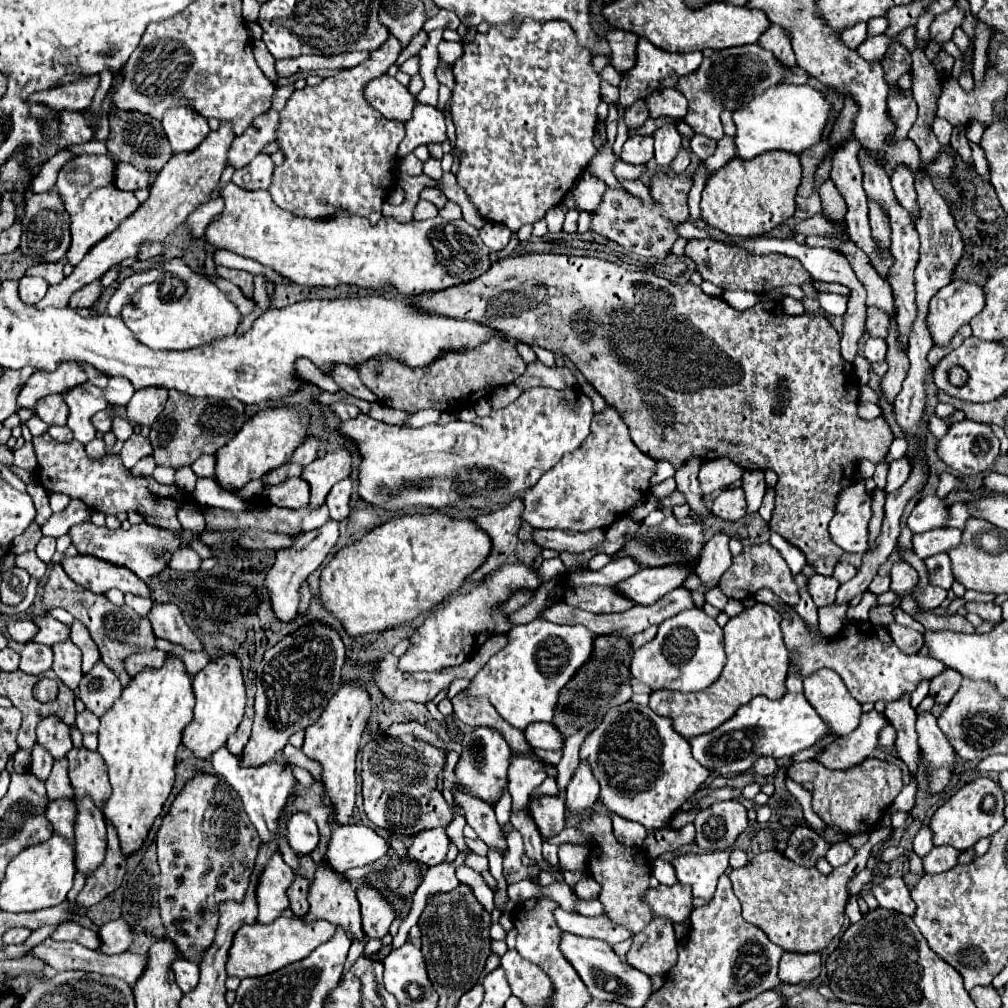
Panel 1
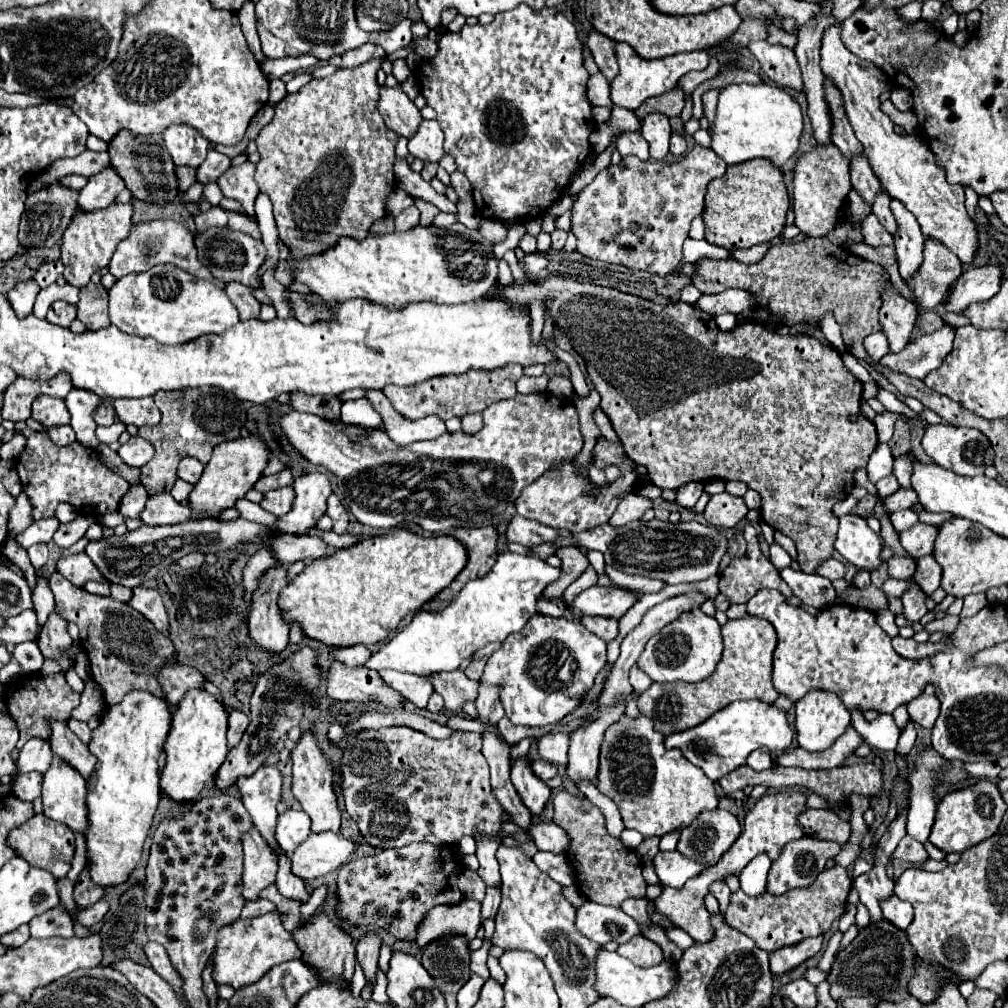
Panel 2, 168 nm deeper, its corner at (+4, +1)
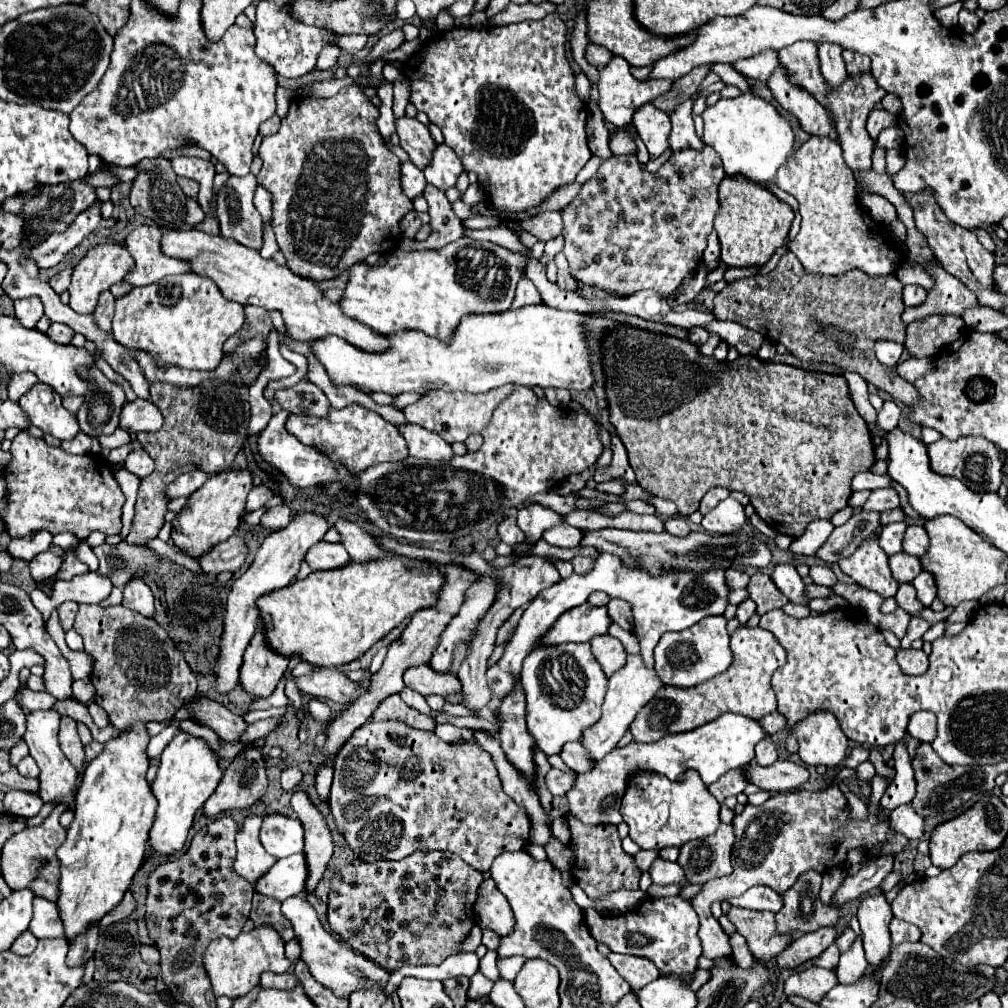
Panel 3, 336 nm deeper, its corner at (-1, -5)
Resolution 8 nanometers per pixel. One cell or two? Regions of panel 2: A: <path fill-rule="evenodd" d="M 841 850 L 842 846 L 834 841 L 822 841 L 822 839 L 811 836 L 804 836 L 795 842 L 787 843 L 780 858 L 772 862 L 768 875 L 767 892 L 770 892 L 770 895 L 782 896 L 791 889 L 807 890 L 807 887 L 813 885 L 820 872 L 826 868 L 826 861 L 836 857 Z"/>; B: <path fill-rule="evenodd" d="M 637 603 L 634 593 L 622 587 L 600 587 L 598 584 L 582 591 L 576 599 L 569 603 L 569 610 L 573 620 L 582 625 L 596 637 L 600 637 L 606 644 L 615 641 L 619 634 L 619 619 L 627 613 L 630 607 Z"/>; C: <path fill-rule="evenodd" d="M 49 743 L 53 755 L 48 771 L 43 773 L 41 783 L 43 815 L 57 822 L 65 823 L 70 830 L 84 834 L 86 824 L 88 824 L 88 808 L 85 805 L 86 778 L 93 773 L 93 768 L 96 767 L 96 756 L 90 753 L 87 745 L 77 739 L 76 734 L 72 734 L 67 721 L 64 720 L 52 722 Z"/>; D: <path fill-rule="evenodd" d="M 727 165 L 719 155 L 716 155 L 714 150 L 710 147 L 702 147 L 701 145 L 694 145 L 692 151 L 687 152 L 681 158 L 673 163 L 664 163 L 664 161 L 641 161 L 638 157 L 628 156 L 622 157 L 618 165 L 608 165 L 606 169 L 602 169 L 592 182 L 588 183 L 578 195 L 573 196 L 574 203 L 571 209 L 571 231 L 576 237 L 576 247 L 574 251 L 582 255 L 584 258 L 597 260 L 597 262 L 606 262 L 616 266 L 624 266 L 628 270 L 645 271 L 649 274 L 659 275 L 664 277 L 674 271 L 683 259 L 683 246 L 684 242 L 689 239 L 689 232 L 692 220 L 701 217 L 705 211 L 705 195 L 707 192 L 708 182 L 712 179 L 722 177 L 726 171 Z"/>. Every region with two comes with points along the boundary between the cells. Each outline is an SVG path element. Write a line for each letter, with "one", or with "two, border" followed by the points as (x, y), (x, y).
A: one
B: two, border (618, 620), (613, 617), (587, 616), (581, 621)
C: two, border (53, 754), (61, 756), (85, 778)
D: one

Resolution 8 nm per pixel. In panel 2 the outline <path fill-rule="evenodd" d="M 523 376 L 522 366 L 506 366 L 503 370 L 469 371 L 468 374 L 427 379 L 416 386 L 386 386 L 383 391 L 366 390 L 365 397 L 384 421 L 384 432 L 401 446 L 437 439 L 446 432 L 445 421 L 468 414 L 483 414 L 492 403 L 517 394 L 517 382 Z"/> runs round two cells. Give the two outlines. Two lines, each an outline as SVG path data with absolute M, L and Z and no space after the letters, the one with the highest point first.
M515 365L490 372L472 370L464 375L427 379L416 386L386 386L383 393L388 396L396 412L407 419L423 419L436 415L442 421L448 421L452 417L463 419L468 414L483 414L492 403L516 396L517 382L522 376L523 367Z
M366 390L366 399L384 421L384 432L394 443L401 446L411 445L419 441L437 439L446 432L445 421L436 415L423 419L407 419L396 412L388 396L383 391Z

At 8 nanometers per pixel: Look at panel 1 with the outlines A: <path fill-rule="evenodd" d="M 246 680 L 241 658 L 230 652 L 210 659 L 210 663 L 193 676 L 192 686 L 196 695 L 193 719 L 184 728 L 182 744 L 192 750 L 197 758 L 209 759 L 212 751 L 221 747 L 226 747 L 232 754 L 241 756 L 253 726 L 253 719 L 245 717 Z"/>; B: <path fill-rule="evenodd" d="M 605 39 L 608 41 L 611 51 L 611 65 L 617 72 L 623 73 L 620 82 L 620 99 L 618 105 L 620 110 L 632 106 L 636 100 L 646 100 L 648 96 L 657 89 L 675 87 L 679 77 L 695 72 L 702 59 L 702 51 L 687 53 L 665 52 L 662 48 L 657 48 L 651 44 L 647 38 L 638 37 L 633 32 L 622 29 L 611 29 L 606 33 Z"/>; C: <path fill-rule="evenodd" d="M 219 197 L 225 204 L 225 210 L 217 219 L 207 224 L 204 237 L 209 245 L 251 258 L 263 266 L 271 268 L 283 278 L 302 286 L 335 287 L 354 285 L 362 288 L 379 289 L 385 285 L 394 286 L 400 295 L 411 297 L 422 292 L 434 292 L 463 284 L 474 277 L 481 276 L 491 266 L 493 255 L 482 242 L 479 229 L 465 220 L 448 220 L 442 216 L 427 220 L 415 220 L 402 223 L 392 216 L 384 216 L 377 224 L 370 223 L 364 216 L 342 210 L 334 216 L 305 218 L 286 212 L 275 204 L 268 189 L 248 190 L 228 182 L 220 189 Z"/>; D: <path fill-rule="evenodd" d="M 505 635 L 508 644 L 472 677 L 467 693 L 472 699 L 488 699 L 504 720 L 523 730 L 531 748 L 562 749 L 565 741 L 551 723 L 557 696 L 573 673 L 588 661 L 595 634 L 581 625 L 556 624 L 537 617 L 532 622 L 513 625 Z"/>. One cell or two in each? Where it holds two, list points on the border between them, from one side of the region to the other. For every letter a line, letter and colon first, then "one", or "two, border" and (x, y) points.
A: two, border (244, 716), (235, 730), (226, 739), (225, 746)
B: two, border (639, 37), (636, 45), (635, 64), (622, 72)
C: one
D: two, border (550, 722), (532, 721), (523, 730)

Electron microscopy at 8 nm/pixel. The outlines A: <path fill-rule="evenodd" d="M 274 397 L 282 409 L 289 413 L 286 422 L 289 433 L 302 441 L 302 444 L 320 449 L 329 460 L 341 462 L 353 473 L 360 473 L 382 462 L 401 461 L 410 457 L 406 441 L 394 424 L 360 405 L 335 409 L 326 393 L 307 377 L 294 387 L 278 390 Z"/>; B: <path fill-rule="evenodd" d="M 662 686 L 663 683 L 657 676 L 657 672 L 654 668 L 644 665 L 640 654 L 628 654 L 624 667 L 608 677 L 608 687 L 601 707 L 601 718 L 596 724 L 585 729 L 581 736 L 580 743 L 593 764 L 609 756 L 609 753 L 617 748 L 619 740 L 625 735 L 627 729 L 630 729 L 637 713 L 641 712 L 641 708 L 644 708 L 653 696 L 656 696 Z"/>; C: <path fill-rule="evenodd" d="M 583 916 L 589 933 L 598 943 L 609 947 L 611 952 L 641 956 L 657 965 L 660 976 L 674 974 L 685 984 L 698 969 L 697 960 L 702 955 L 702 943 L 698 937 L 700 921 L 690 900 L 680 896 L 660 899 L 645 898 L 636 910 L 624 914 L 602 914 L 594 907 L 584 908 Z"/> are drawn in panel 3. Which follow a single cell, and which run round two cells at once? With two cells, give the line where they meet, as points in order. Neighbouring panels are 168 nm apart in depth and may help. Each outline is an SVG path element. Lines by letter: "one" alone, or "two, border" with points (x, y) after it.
A: two, border (331, 406), (322, 417), (309, 414), (289, 414)
B: one
C: one

